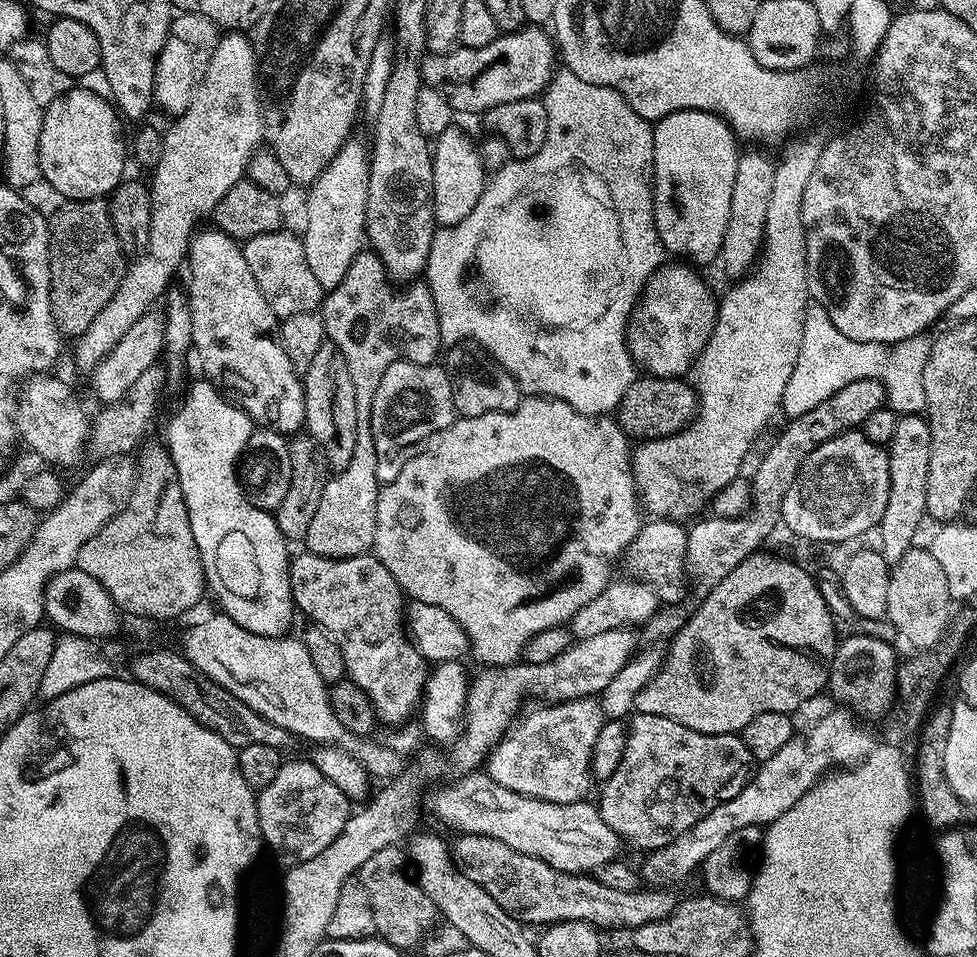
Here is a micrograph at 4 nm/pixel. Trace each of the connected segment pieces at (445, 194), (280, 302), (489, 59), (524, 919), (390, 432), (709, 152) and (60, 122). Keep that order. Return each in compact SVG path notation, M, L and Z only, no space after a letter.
M447 127L432 144L432 212L443 227L452 227L466 218L484 192L486 171L477 143L459 127Z
M287 230L267 232L245 241L242 247L246 266L250 266L250 274L254 274L258 290L262 290L266 302L270 302L270 310L274 310L277 318L319 309L322 289L306 262L303 239L299 235Z
M525 26L517 32L502 34L490 42L490 46L457 46L447 54L425 55L420 61L421 81L429 88L437 88L457 113L480 114L494 106L502 106L502 102L539 97L551 82L558 64L558 49L553 37L544 31L540 26Z
M462 834L456 840L456 844L454 842L452 846L452 855L460 871L482 886L509 915L528 926L586 921L600 930L614 930L618 926L631 930L647 922L668 917L678 903L677 896L666 888L624 891L606 886L599 878L590 874L555 870L549 863L513 850L504 842L488 835Z
M399 360L382 374L382 386L372 399L372 437L378 466L376 473L381 485L394 482L414 455L415 446L423 445L428 437L450 426L457 419L456 407L452 401L452 391L448 373L439 363L415 364L409 360Z
M675 112L655 121L652 133L654 134L654 162L652 163L652 217L658 230L658 238L664 243L665 253L683 258L693 265L708 264L712 259L721 255L722 238L726 238L726 222L730 222L730 193L734 191L734 170L738 155L738 137L727 122L712 112Z
M79 86L57 97L44 108L42 134L38 142L40 175L50 182L68 200L95 200L113 193L125 179L124 156L126 160L126 136L120 133L121 117L107 99L99 97Z

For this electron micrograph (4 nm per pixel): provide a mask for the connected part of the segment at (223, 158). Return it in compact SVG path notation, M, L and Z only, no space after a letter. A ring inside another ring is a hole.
M228 30L217 39L212 50L210 62L204 68L204 78L192 94L192 101L187 110L171 121L172 125L164 132L164 149L162 162L151 173L150 181L151 209L149 246L146 254L135 257L127 265L122 282L106 306L98 312L98 318L80 336L75 337L76 364L84 371L91 373L114 350L114 346L138 322L138 318L153 311L152 303L163 297L173 283L172 274L185 263L188 246L192 243L196 223L212 212L222 202L222 198L239 180L245 179L248 162L261 147L264 140L264 113L260 111L261 89L258 87L258 61L256 51L252 49L252 40L243 31Z

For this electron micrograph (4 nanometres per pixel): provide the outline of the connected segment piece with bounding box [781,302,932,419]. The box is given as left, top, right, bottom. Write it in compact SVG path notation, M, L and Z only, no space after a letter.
M809 303L803 320L802 346L794 372L788 380L782 398L781 409L789 419L814 410L815 406L842 390L852 382L876 380L885 388L885 401L897 415L919 415L926 410L925 387L922 374L929 360L932 340L921 334L904 339L900 343L860 343L847 338L830 320L820 304Z

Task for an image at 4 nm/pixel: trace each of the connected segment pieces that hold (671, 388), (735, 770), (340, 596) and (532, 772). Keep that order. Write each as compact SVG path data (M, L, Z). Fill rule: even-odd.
M641 375L622 394L622 402L616 408L614 419L629 438L659 438L682 432L696 417L698 401L696 390L687 379L675 376Z
M636 712L626 727L628 737L626 750L622 750L622 762L618 762L614 774L603 781L598 807L606 826L610 826L627 847L629 844L632 848L651 850L674 842L674 838L690 830L694 822L706 818L714 806L734 798L734 794L750 782L754 761L750 750L746 750L746 742L739 735L702 734L682 726L682 722L674 722L674 718L641 712Z
M307 550L301 552L301 556L291 557L288 566L293 605L299 611L301 608L312 619L309 621L315 627L321 628L341 648L347 679L353 680L358 686L362 686L362 690L366 690L366 698L370 698L377 721L381 725L397 726L411 721L424 699L430 664L406 635L406 624L402 619L406 608L404 591L398 586L398 582L394 582L390 570L386 570L386 566L382 566L382 562L376 559L375 555L365 554L335 560L316 556Z
M599 699L540 702L535 706L513 720L508 733L492 747L486 761L488 776L514 794L546 802L574 804L588 800L588 791L594 785L594 742L606 719Z

